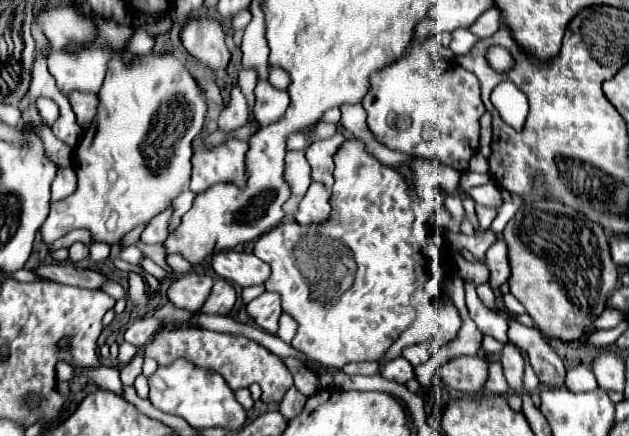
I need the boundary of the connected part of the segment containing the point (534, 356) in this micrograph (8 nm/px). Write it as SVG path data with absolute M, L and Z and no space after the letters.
M512 318L508 324L508 340L528 354L530 364L532 364L536 376L540 378L542 386L546 386L546 388L564 386L566 368L564 368L560 356L542 338L540 330L536 330L534 326L532 328L522 326L516 318Z

